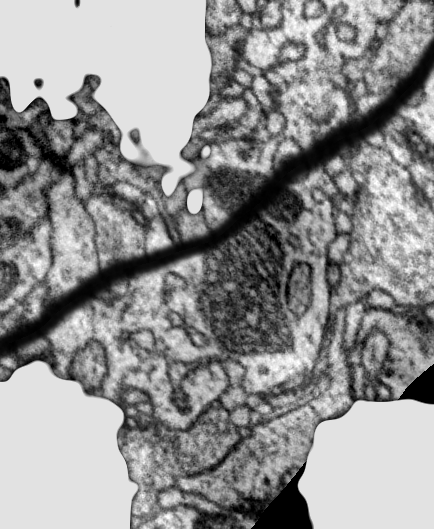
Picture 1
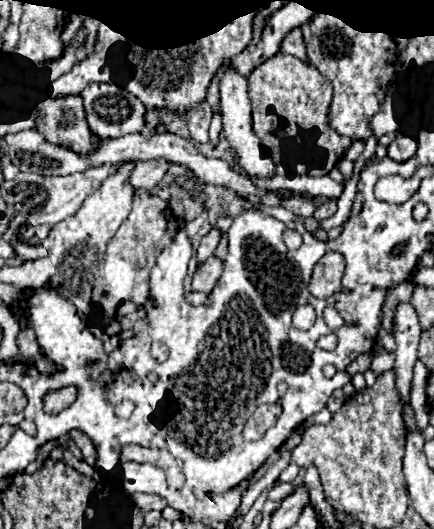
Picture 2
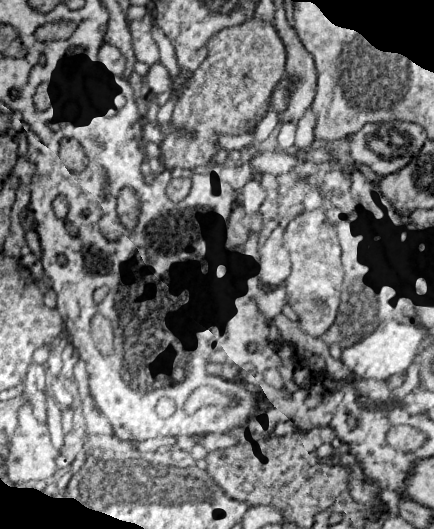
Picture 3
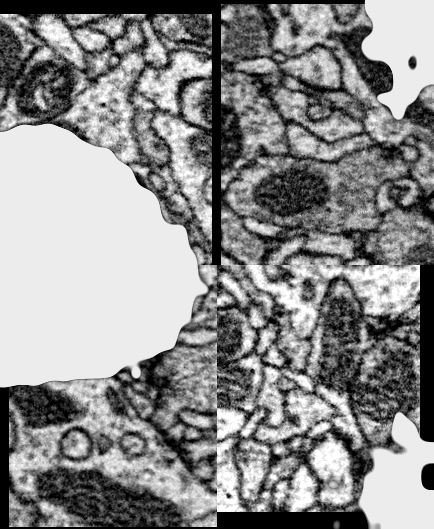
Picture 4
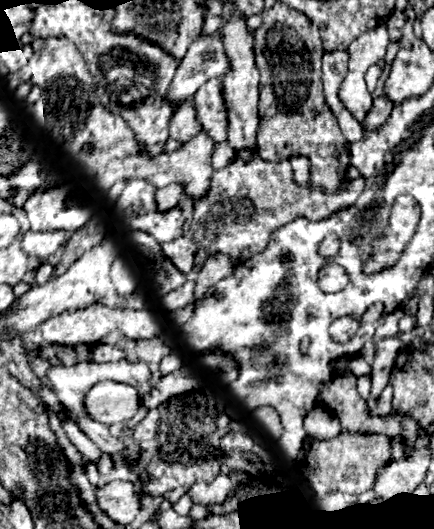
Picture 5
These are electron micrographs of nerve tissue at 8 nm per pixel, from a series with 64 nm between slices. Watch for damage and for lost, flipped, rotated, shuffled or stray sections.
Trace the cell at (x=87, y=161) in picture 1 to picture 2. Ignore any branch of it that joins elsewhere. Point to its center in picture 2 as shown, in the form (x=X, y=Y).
(x=146, y=174)

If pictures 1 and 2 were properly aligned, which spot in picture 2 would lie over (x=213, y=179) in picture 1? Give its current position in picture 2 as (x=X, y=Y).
(x=254, y=244)

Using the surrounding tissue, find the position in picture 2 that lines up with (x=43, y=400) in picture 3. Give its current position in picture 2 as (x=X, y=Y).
(x=291, y=506)

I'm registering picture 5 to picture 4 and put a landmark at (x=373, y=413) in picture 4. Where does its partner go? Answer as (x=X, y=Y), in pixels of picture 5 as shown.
(x=159, y=427)

